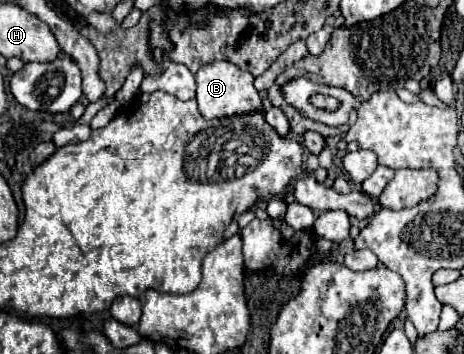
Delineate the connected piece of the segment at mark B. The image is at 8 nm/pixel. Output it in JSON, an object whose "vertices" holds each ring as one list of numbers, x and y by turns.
{"vertices":[[214,60,210,64,204,64,198,68,196,76,196,102,198,110,204,118,224,118,234,114,246,114,262,108,262,100,258,90,254,88,254,76,250,72,244,72,236,68,236,64,228,60]]}

